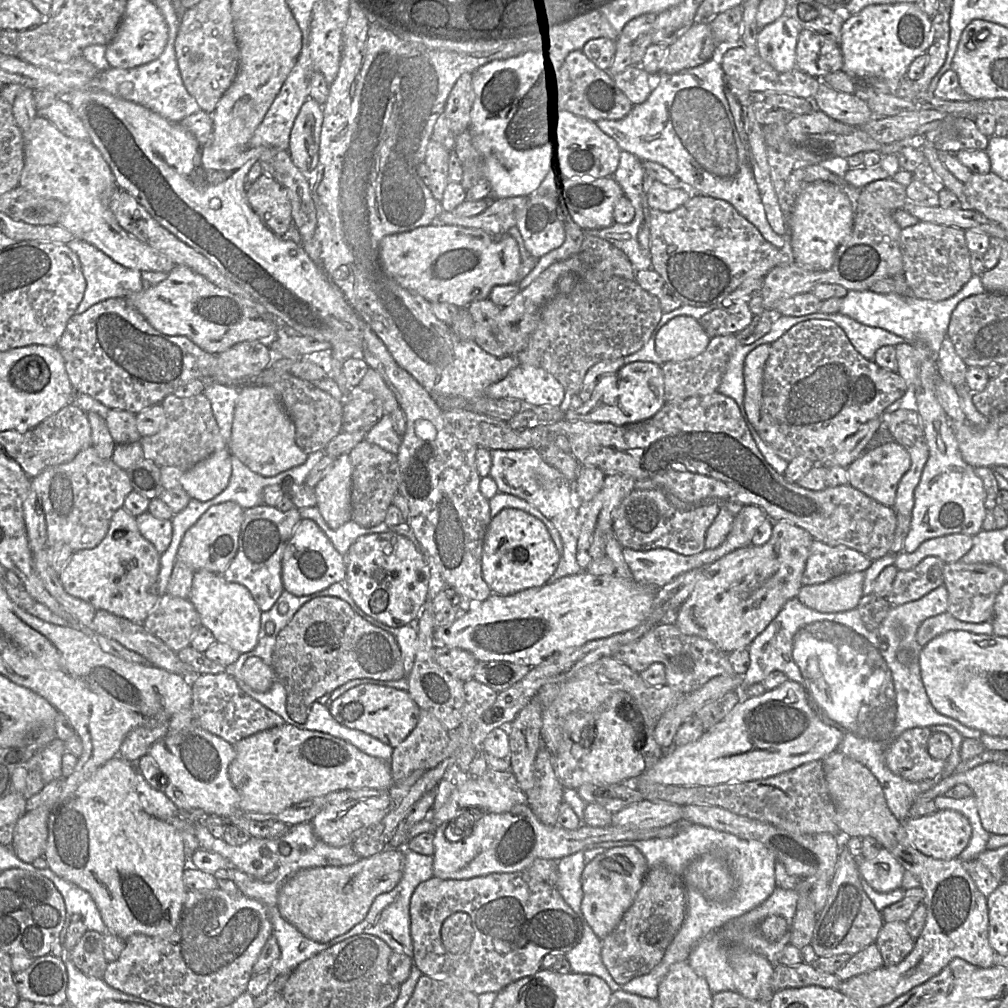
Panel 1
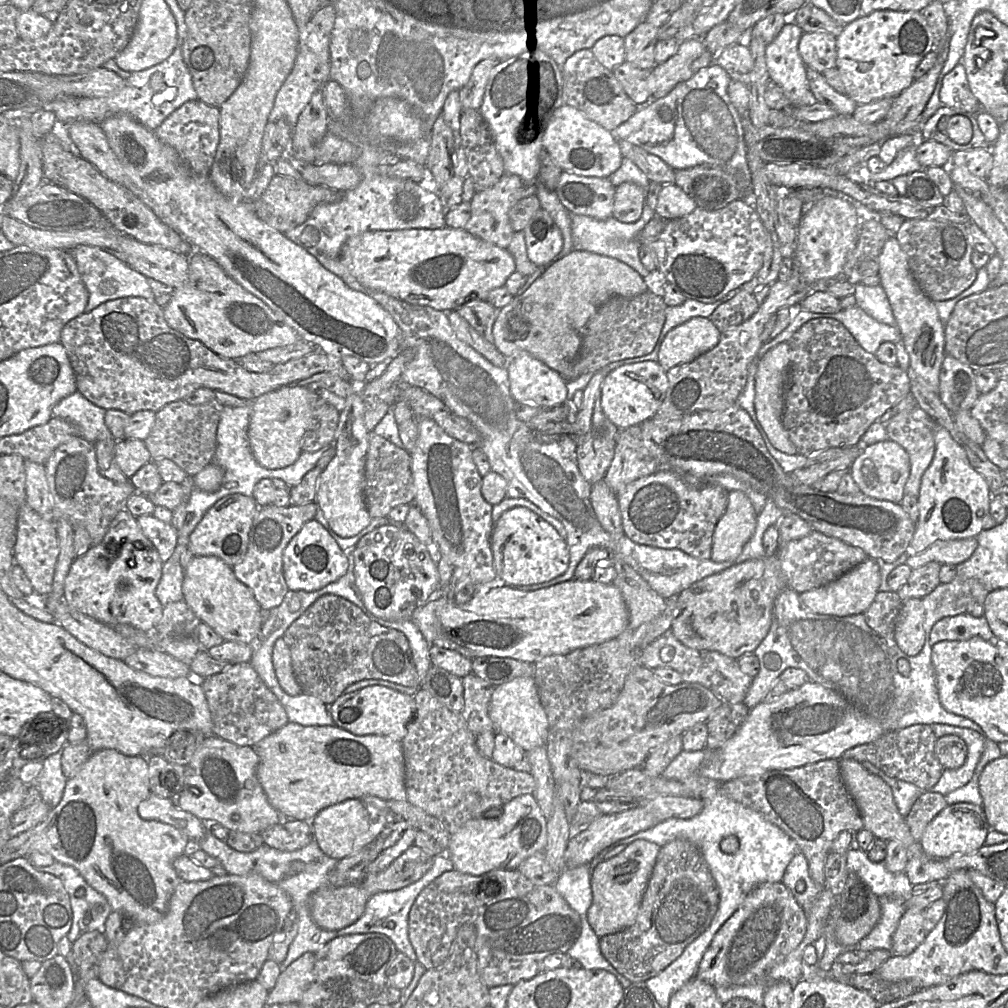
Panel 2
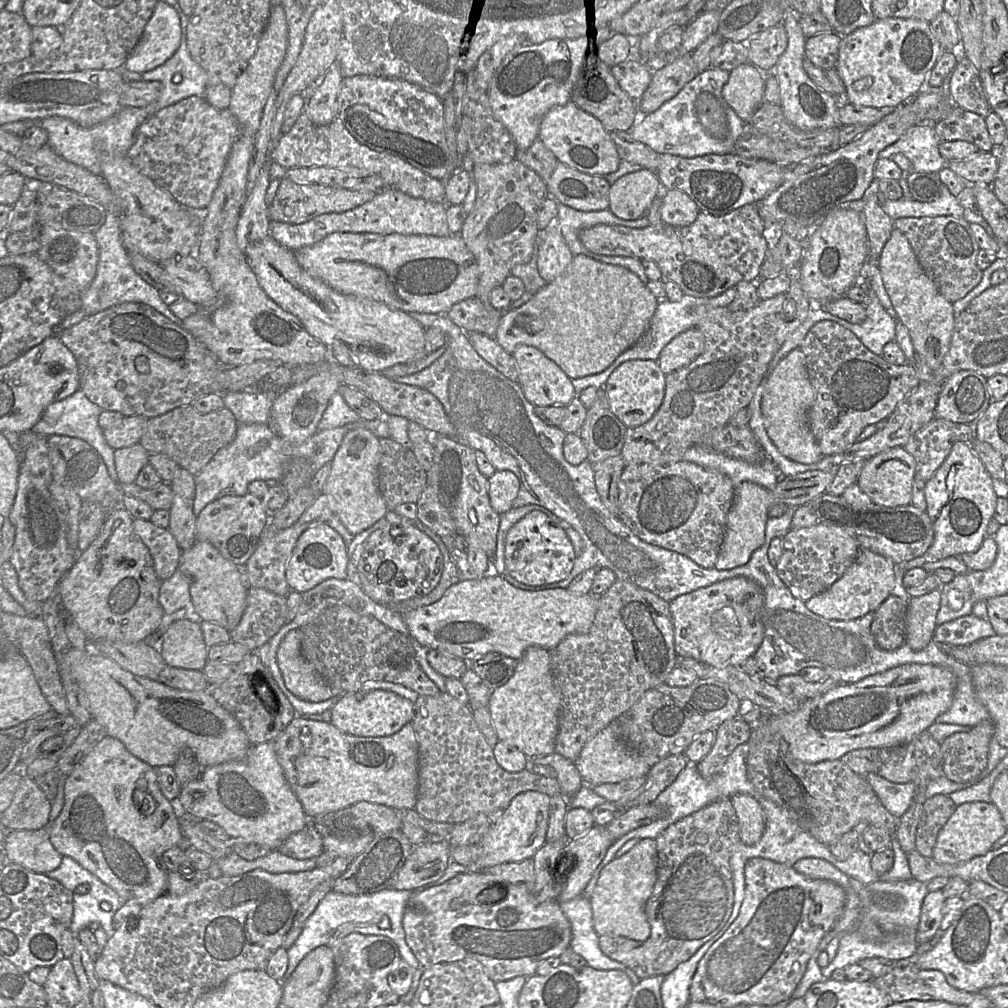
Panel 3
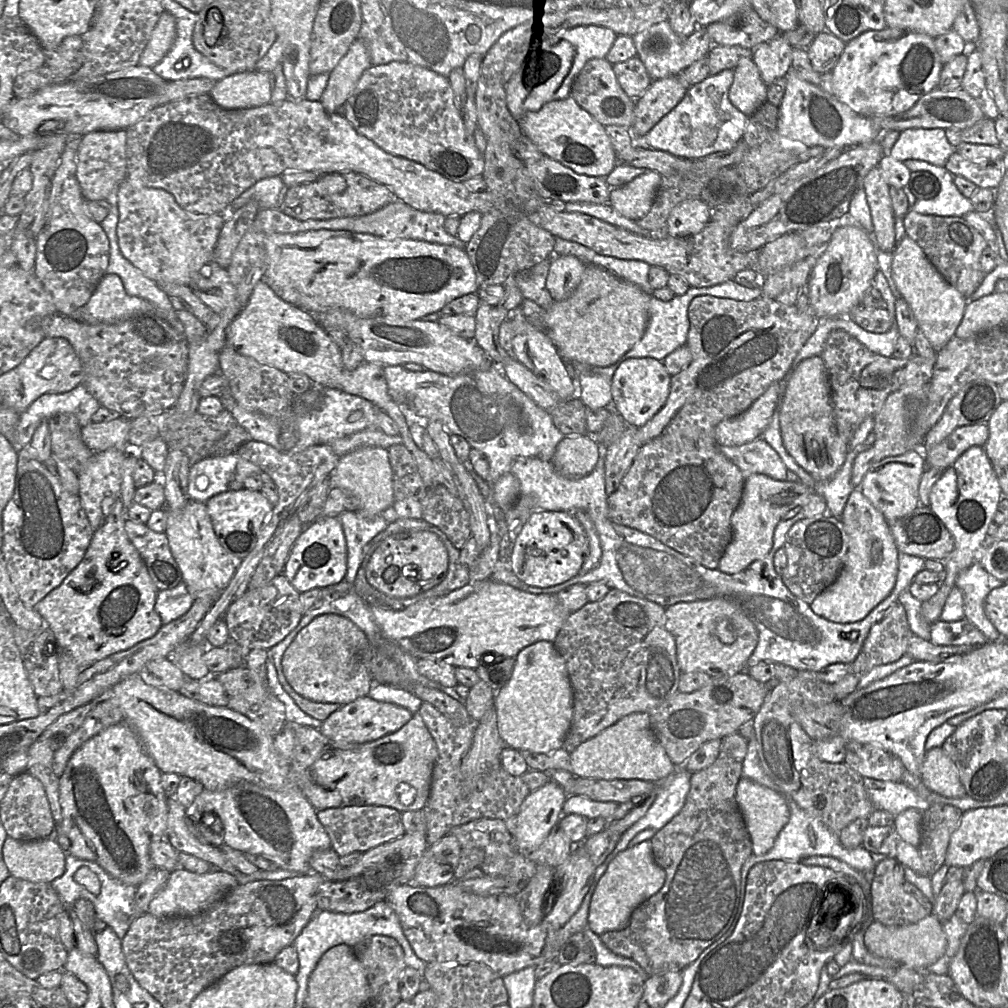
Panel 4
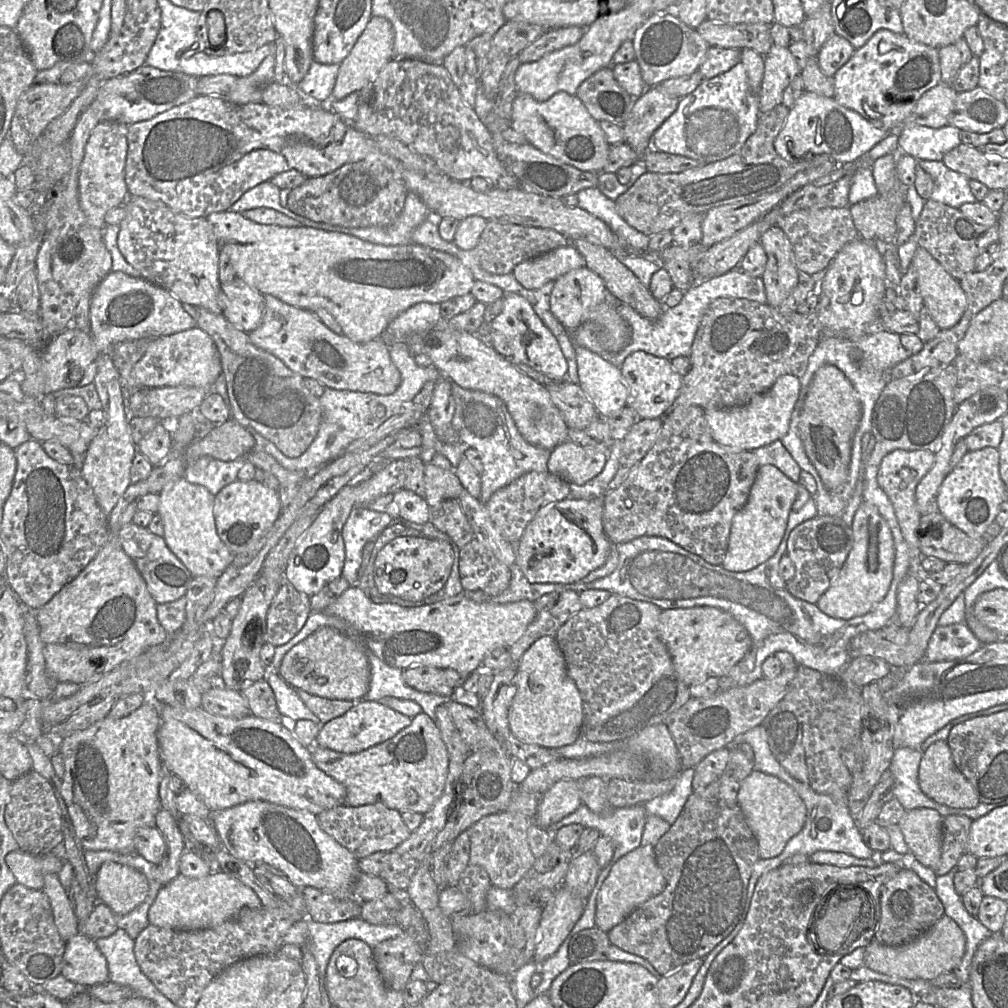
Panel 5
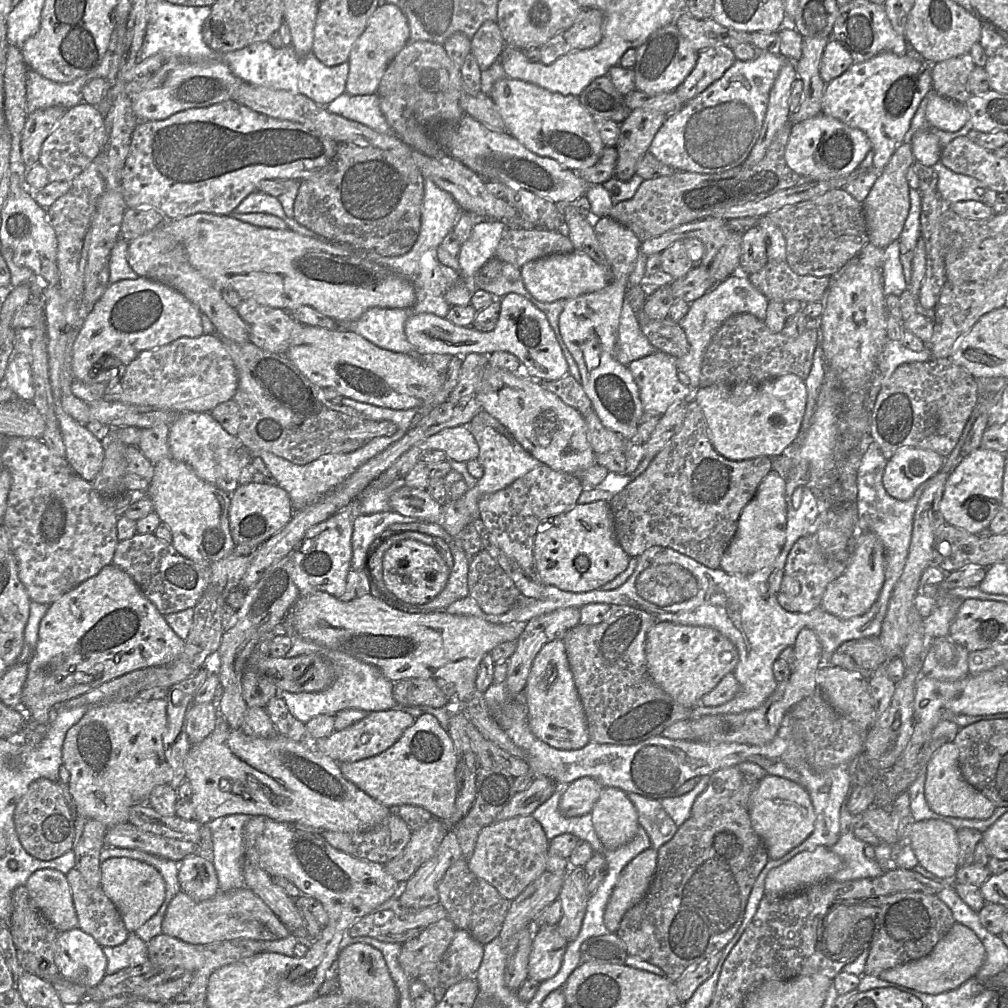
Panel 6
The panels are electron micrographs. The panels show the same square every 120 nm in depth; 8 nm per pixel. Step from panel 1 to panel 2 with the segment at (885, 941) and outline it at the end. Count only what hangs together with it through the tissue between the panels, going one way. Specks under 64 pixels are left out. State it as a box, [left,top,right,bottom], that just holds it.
[891,910,926,956]

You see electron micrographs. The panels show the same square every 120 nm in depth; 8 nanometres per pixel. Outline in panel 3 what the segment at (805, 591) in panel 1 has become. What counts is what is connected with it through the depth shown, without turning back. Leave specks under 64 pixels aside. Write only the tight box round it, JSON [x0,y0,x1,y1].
[805,548,895,620]

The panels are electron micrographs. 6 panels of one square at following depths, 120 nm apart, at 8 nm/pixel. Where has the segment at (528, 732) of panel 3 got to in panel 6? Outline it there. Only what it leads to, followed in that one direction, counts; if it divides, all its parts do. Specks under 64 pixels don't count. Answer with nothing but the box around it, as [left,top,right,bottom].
[523,640,591,750]

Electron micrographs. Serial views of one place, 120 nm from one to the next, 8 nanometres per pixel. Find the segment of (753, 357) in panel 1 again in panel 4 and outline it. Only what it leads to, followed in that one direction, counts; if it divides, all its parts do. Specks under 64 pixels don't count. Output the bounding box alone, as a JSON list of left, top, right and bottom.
[779,356,849,482]

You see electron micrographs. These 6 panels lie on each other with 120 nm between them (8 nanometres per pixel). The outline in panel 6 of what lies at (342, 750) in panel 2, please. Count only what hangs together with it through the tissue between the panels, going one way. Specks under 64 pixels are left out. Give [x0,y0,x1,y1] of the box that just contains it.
[339,713,458,823]

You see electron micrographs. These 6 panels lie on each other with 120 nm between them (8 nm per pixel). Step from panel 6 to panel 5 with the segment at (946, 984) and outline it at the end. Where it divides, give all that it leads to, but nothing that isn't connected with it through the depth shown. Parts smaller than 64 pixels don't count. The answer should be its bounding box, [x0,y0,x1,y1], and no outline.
[865,916,966,981]

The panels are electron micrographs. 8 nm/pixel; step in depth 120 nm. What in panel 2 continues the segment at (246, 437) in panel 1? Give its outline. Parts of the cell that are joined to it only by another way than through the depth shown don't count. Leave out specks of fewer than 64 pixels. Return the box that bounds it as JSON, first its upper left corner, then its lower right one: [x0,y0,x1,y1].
[248,385,318,469]

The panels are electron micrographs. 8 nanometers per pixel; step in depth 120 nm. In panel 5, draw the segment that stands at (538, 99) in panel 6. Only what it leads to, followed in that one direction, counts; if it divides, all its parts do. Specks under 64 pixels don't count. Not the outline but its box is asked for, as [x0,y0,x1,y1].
[511,92,611,173]

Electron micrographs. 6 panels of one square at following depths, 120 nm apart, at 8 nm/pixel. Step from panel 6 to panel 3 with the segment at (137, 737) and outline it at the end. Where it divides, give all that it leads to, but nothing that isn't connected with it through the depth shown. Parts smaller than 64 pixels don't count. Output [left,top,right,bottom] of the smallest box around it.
[47,735,192,906]

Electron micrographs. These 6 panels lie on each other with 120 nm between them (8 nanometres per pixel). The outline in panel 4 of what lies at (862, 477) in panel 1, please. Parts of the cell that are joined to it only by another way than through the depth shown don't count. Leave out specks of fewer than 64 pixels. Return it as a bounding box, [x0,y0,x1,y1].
[860,450,927,521]

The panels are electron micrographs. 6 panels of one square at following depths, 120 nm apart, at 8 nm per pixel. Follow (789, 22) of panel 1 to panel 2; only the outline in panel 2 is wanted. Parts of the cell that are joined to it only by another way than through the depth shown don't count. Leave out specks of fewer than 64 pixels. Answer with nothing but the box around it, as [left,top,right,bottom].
[766,23,817,106]

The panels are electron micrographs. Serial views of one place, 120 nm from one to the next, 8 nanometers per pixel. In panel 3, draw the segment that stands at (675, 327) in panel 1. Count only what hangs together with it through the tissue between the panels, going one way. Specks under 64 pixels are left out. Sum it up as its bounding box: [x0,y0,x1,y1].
[657,327,705,375]

